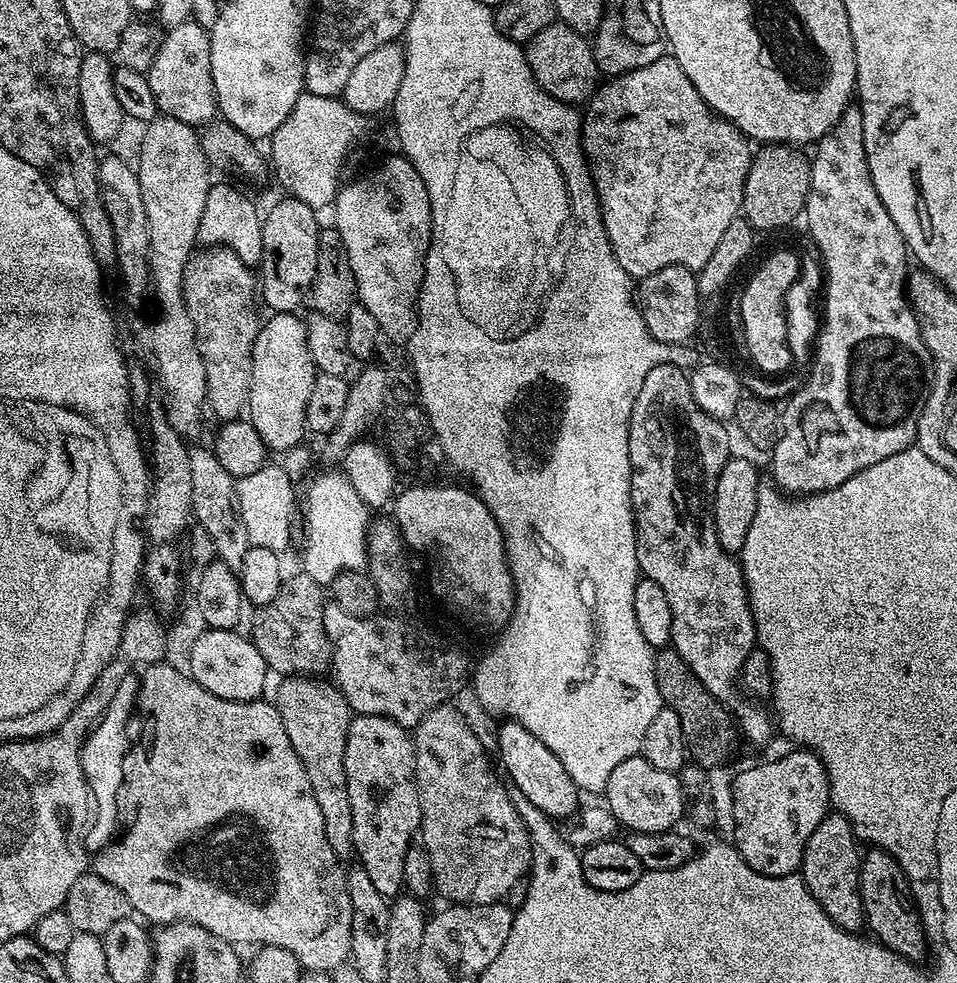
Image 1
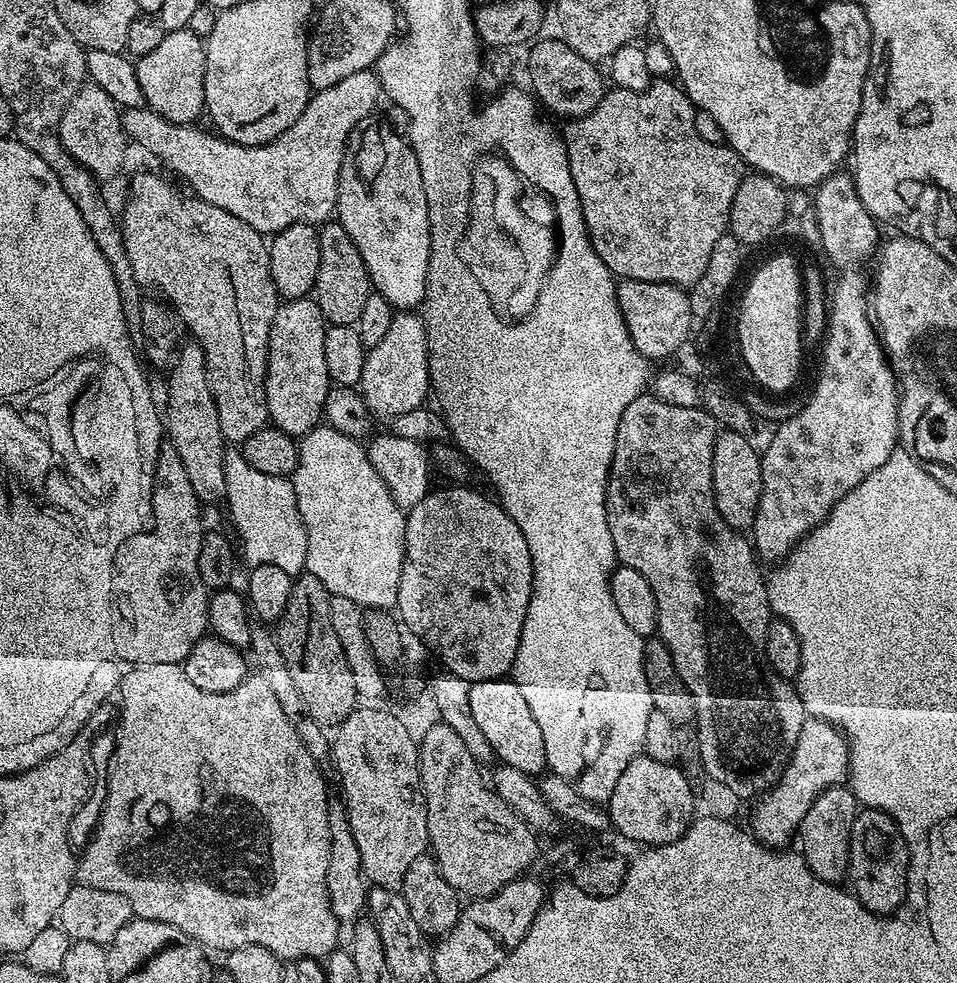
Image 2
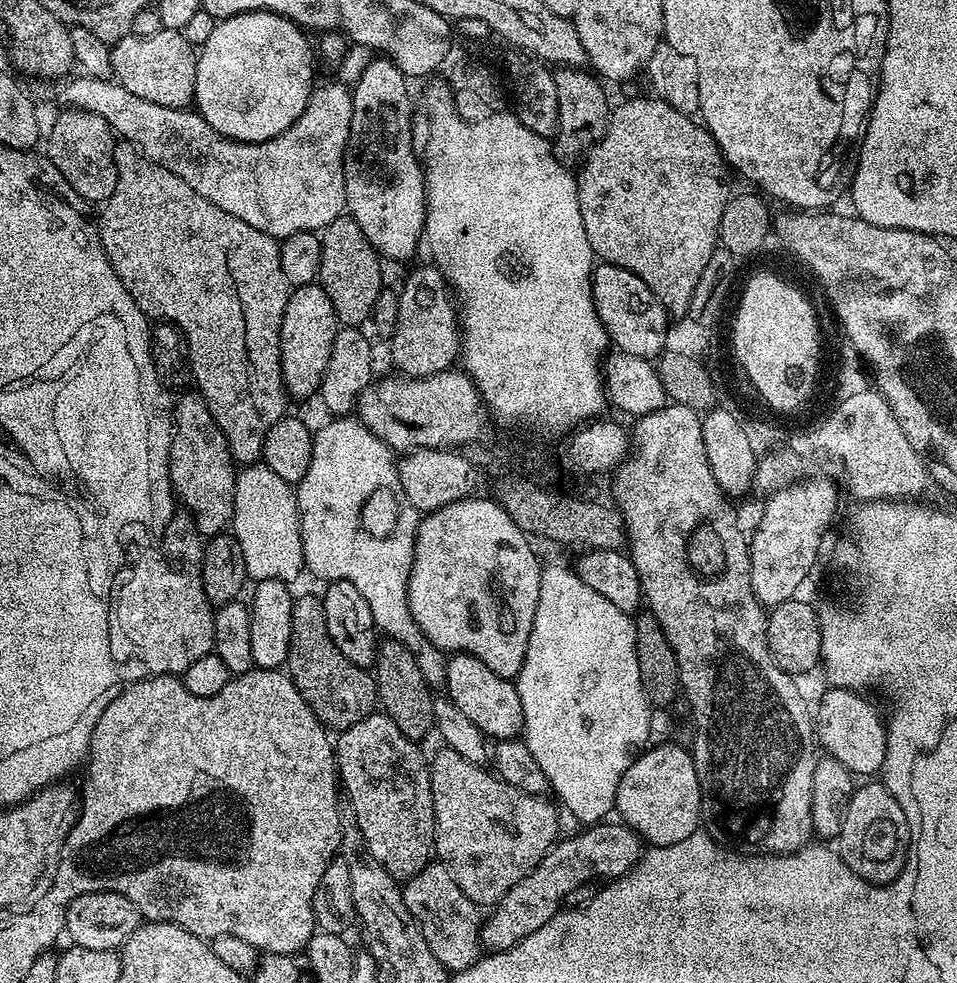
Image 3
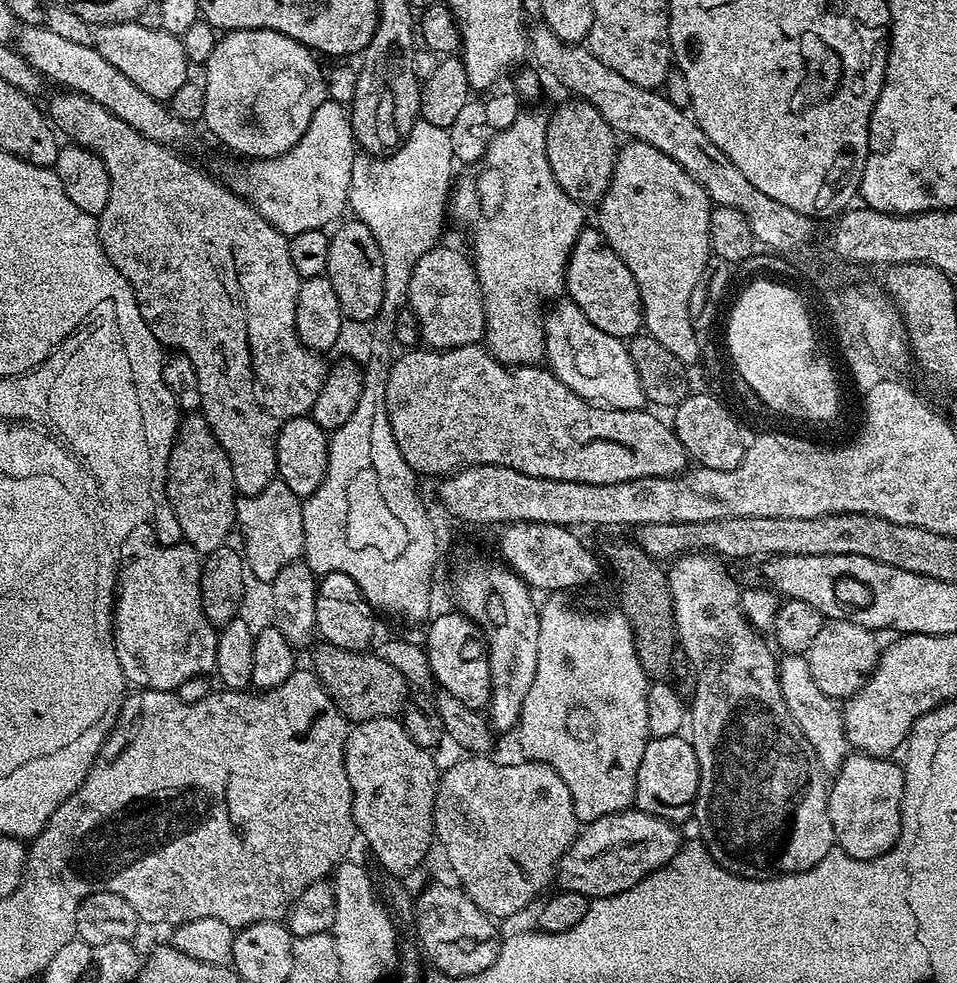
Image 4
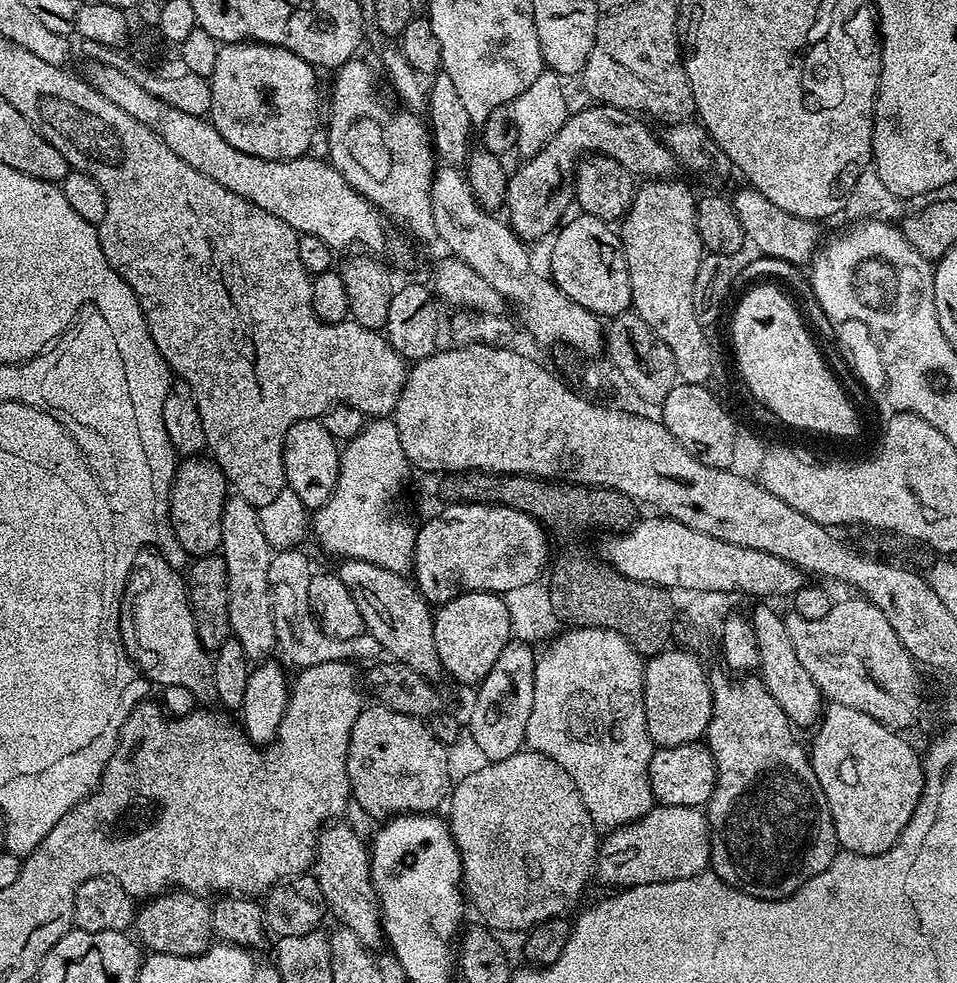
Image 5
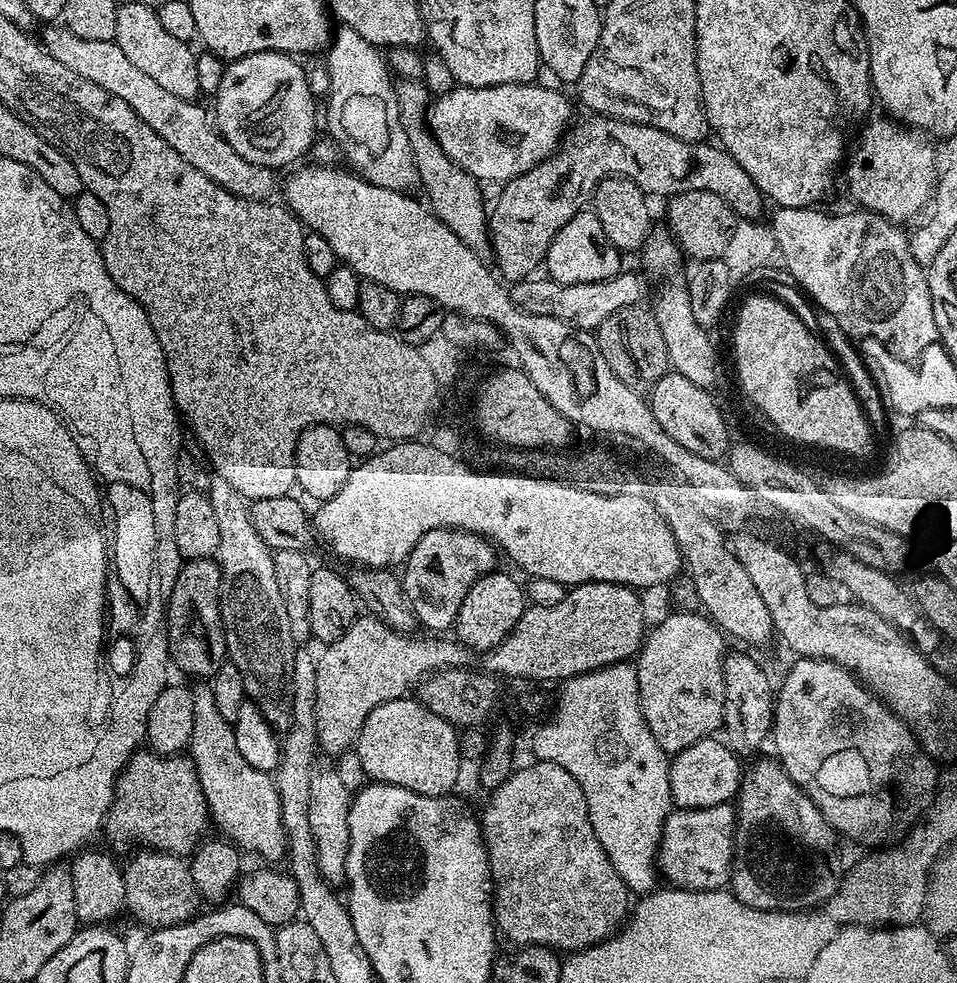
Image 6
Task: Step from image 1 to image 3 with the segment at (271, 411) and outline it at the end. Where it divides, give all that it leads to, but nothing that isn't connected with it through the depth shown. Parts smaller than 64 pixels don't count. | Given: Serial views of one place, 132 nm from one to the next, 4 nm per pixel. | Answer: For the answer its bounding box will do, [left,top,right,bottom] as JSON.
[280,282,338,400]

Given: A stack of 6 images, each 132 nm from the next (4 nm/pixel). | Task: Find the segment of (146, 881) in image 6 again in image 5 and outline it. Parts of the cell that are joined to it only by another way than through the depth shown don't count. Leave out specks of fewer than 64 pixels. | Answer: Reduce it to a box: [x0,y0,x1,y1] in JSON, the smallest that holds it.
[134,890,214,956]

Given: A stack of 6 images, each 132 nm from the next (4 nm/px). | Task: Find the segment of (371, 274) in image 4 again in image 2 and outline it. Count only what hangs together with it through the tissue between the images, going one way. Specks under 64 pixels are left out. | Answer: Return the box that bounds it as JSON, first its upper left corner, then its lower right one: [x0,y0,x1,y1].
[314,222,374,325]

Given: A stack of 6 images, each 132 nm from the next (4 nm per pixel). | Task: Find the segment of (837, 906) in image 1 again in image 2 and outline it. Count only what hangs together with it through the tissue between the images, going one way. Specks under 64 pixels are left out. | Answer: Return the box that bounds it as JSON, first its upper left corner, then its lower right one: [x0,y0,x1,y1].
[798,786,857,886]

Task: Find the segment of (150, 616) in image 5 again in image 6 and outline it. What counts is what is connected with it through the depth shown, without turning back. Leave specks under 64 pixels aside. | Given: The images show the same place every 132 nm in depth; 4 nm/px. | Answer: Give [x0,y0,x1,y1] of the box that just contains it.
[190,682,286,862]

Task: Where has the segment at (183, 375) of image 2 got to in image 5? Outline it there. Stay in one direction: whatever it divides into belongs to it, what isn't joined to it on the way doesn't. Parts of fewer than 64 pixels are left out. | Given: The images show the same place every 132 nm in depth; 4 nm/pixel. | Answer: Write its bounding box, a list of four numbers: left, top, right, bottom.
[168,455,230,557]

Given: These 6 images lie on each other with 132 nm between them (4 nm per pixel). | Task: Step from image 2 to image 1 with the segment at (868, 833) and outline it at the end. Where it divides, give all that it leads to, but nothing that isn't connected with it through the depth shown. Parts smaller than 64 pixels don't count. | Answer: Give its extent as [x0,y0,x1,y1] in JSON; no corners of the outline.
[860,847,926,962]

